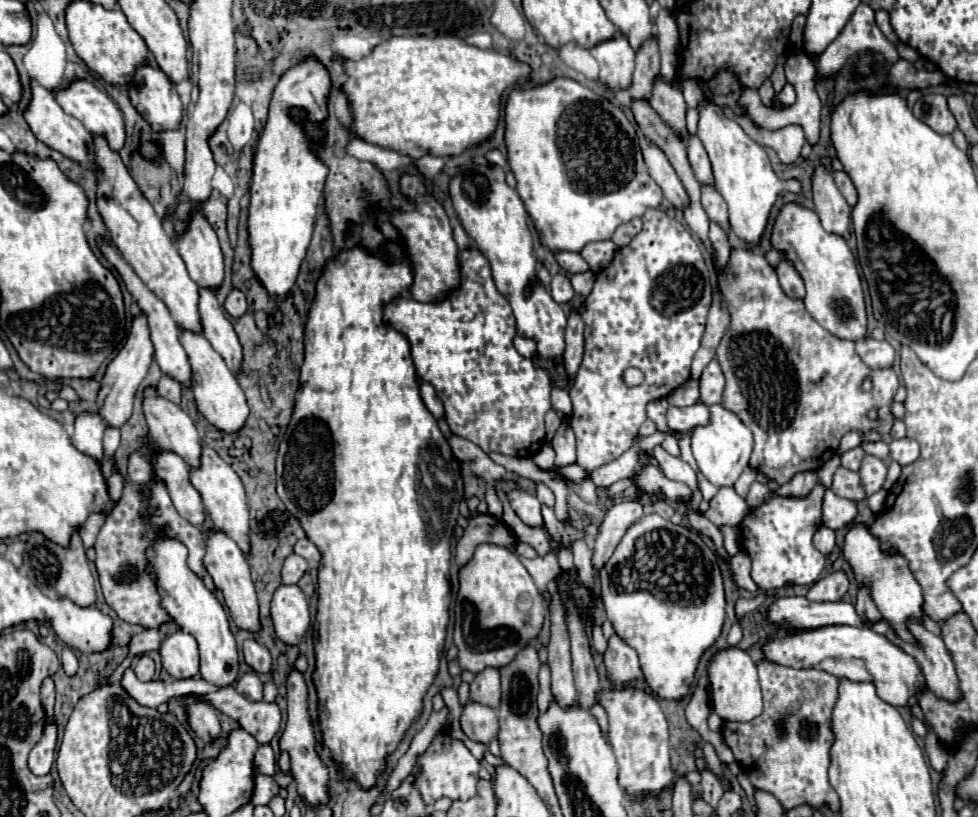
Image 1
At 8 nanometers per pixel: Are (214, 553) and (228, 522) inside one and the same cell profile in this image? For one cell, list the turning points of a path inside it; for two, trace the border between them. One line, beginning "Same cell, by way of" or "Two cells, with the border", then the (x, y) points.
Two cells, with the border (215, 527), (225, 532), (225, 534), (229, 536), (229, 538), (232, 538), (237, 543), (237, 546), (241, 548), (241, 550), (244, 553)

